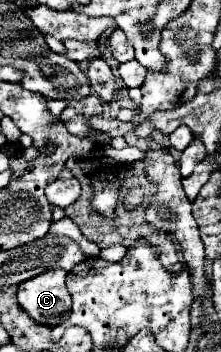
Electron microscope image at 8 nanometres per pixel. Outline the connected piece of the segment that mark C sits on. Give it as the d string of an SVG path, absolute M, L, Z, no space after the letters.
M47 270L47 274L19 284L17 302L33 322L53 328L67 320L71 314L71 296L65 288L65 276L65 270Z

